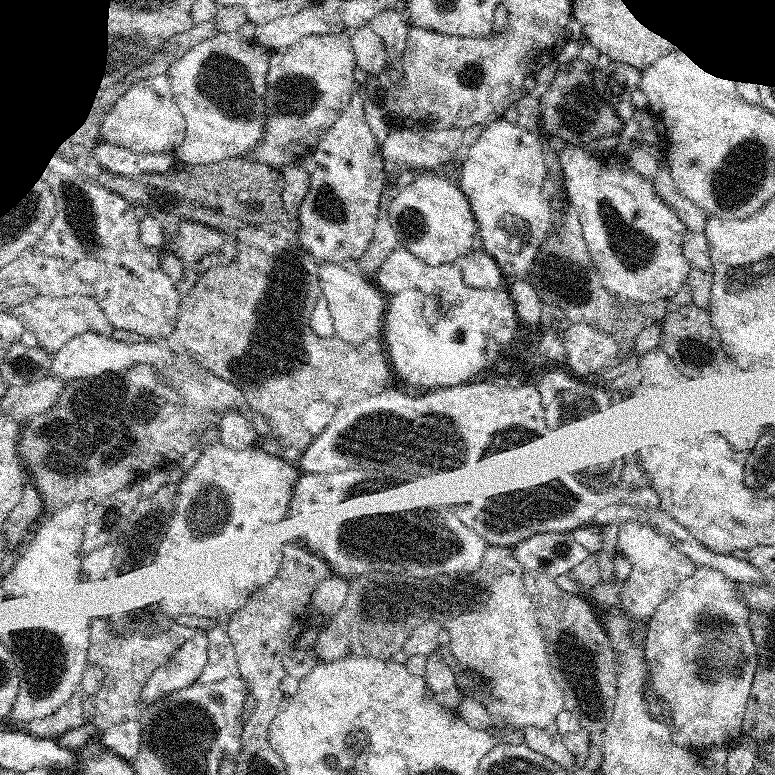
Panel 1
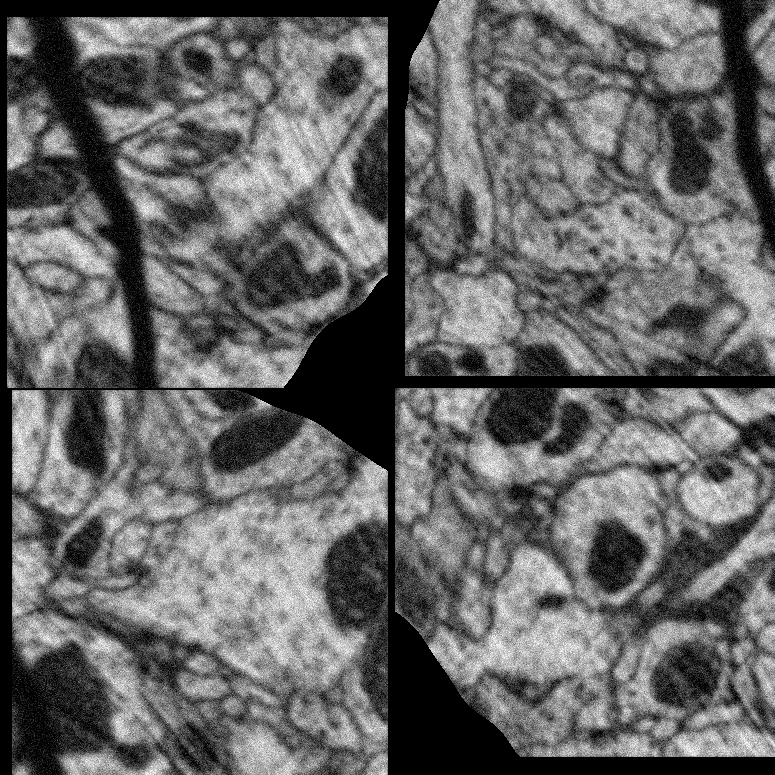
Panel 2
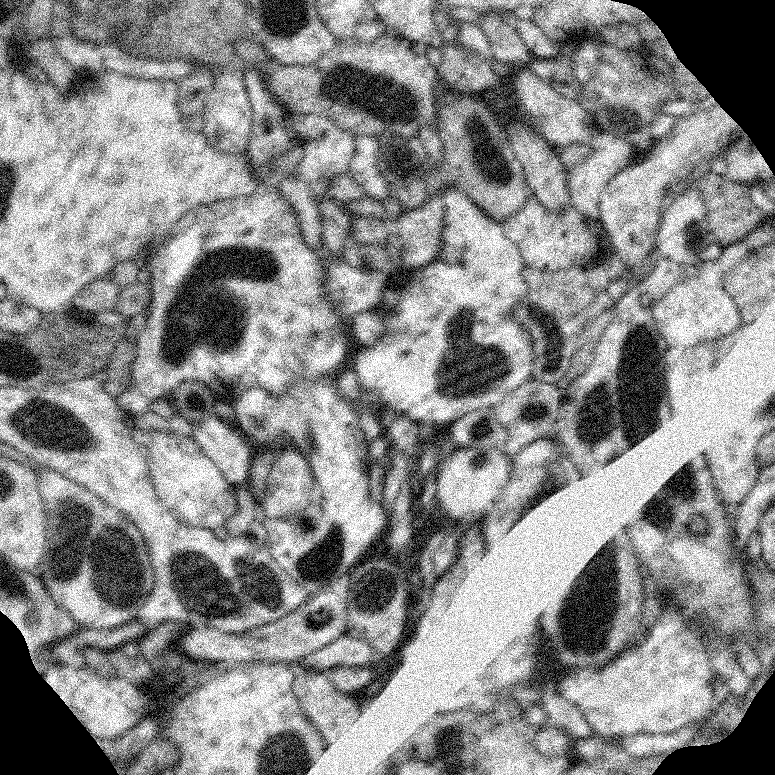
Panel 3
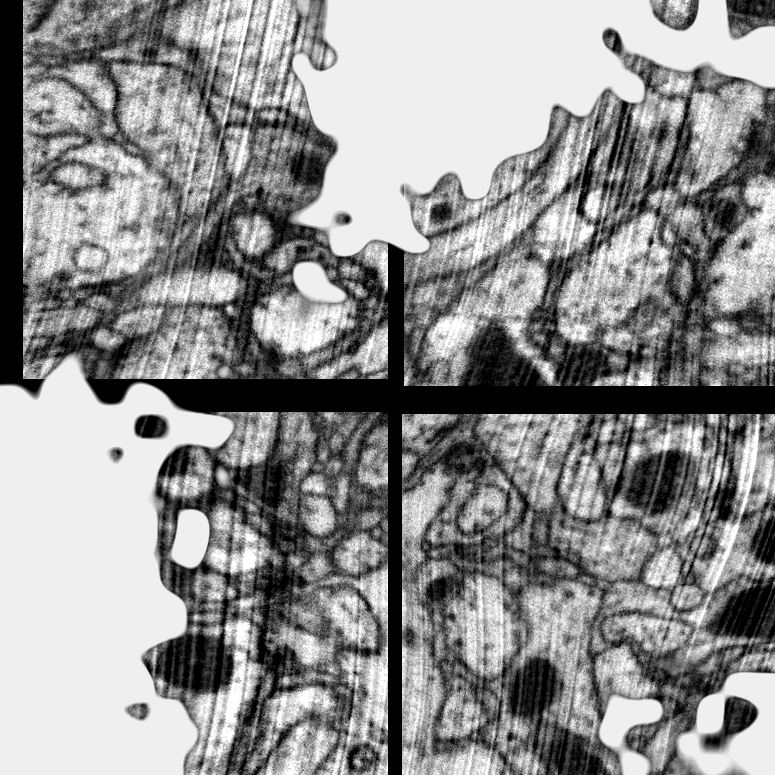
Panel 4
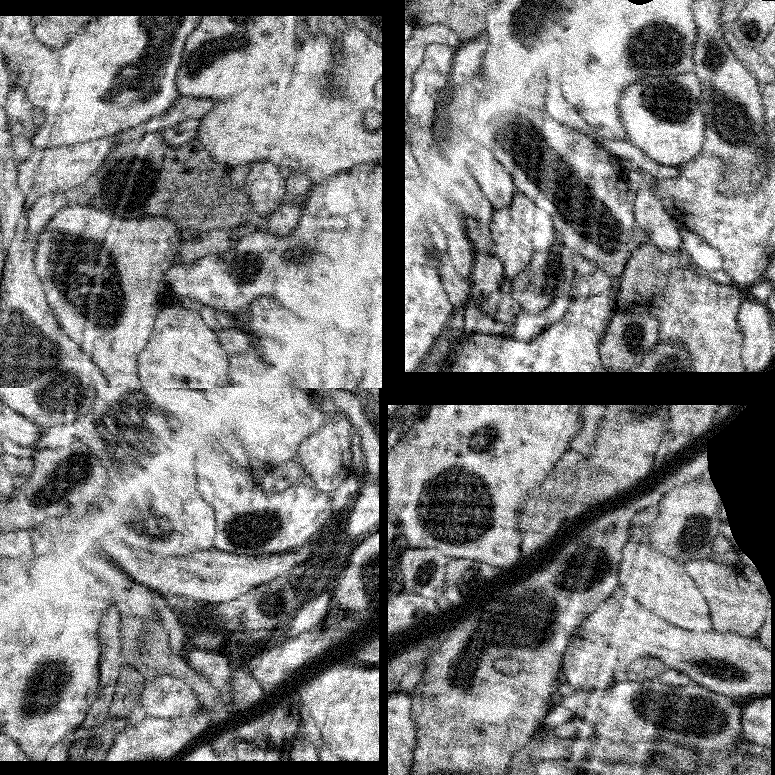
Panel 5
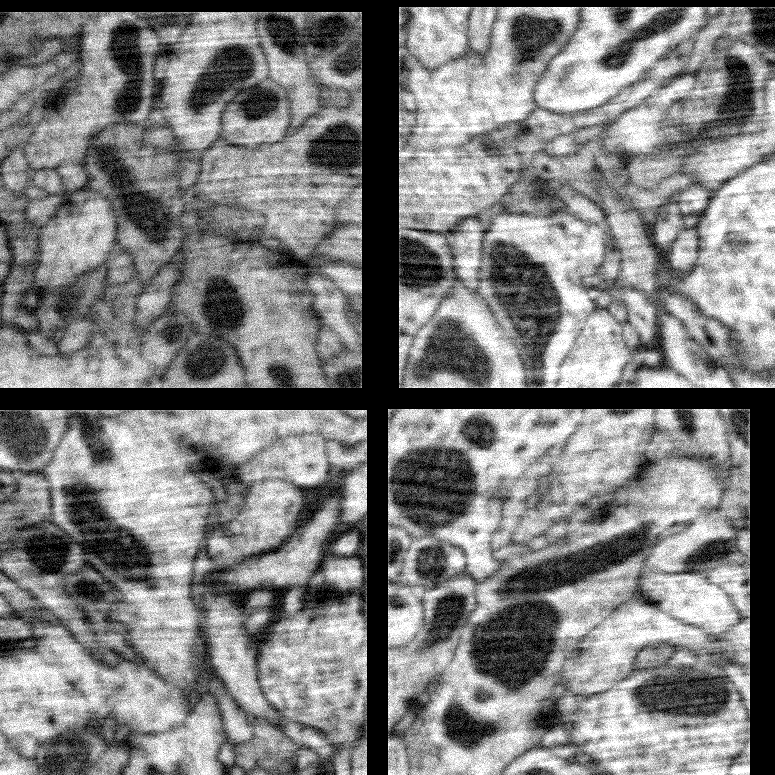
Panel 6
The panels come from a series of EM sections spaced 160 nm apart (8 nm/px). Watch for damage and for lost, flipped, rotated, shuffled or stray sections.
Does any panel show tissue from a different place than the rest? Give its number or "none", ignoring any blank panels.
4

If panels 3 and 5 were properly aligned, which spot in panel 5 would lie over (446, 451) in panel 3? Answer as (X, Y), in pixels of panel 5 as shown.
(399, 573)

